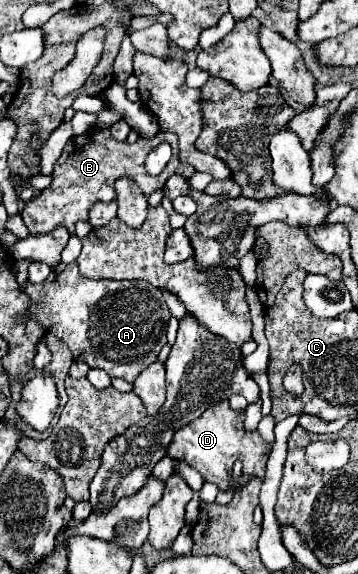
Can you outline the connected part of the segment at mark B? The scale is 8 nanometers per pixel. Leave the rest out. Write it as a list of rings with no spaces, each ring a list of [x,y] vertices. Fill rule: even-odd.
[[[92,128],[88,134],[76,136],[76,140],[70,140],[70,142],[76,142],[76,144],[70,144],[62,152],[60,160],[56,162],[50,188],[46,188],[46,192],[42,192],[33,200],[26,202],[21,212],[30,234],[46,234],[46,232],[54,230],[58,224],[66,226],[70,230],[70,234],[74,234],[74,224],[78,220],[88,220],[88,210],[92,208],[94,202],[112,202],[112,198],[116,196],[114,182],[122,176],[136,180],[140,184],[142,192],[146,196],[150,196],[150,192],[154,192],[156,188],[162,188],[162,184],[166,182],[166,176],[172,176],[174,172],[178,172],[178,174],[190,178],[194,174],[194,168],[190,168],[188,164],[182,164],[178,160],[178,144],[176,144],[178,140],[170,132],[160,132],[152,140],[140,138],[138,142],[130,144],[130,142],[114,140],[108,130]],[[162,142],[168,142],[172,146],[172,158],[158,176],[150,176],[144,168],[146,156],[150,154],[150,150],[154,150]]]

